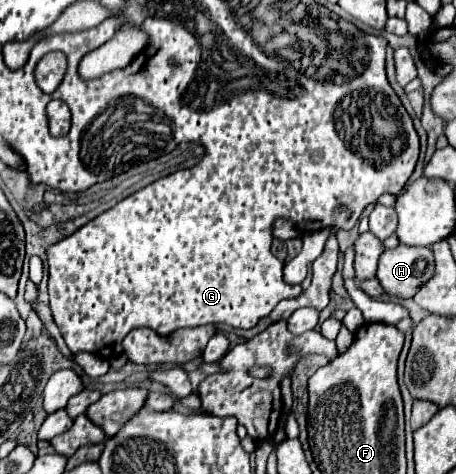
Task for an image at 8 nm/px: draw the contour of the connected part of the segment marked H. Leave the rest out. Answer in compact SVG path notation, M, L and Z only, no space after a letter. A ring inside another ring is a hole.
M403 246L385 250L379 258L377 278L387 294L399 298L413 298L415 292L435 274L435 260L431 248Z

